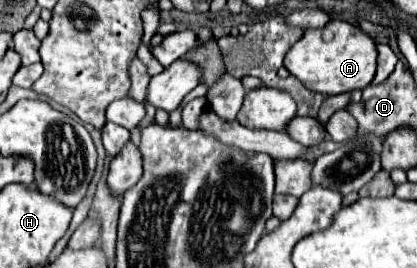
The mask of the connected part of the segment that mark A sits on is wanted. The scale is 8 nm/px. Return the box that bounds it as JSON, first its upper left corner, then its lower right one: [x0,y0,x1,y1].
[285,19,375,95]

